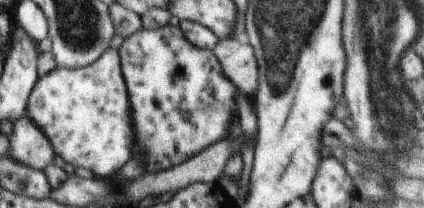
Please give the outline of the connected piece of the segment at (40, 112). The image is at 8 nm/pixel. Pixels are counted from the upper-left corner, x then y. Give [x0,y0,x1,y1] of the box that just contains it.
[26,48,134,179]

